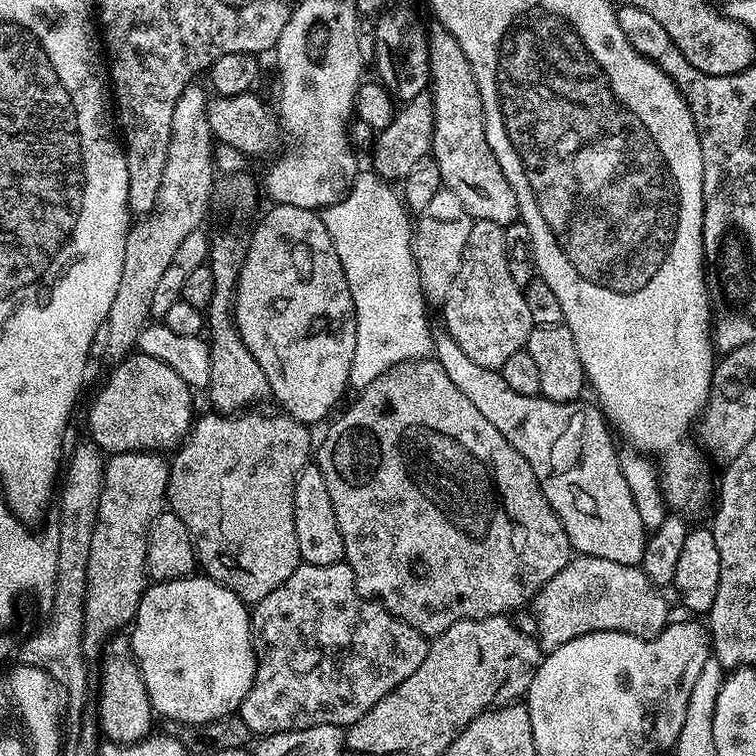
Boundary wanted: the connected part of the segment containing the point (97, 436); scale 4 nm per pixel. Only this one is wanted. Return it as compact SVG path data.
M145 352L129 354L115 365L116 369L108 376L108 381L96 392L92 405L88 408L88 432L91 443L105 454L118 452L147 452L149 450L175 450L184 443L194 423L192 412L193 389L166 362L150 358Z

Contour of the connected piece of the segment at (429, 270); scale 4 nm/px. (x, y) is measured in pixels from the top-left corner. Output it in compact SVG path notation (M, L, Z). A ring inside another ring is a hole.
M441 187L426 208L415 217L412 253L416 255L420 285L429 305L443 305L446 294L450 294L450 285L454 283L460 263L464 260L473 223L472 216L462 206L462 202L458 202L458 198L454 198L454 194L446 187Z

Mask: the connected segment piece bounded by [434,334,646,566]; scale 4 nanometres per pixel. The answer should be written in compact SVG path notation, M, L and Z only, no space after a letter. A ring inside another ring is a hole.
M447 334L437 335L434 340L434 359L446 370L450 382L478 406L478 410L491 424L498 429L498 434L530 462L534 474L540 483L546 502L558 514L566 534L570 538L573 549L579 555L606 558L619 564L639 565L644 559L644 542L646 529L638 509L634 507L634 498L630 495L630 486L626 486L626 478L622 478L620 452L612 445L613 429L610 427L603 411L595 403L584 404L583 399L574 402L550 402L545 396L527 396L517 394L506 386L506 378L502 378L494 368L483 368L472 361L462 346L454 342Z

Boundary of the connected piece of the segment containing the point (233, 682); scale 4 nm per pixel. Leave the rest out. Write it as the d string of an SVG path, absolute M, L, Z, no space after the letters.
M203 574L184 576L181 580L162 580L149 583L142 594L142 602L138 602L136 619L130 625L130 639L132 642L132 653L138 662L140 673L142 674L142 682L146 682L146 690L152 703L153 713L160 715L161 712L168 720L176 720L175 722L180 724L205 724L214 718L231 716L239 709L241 702L246 698L246 694L254 682L256 652L252 648L252 621L249 609L244 601L239 600L230 589L208 579Z

